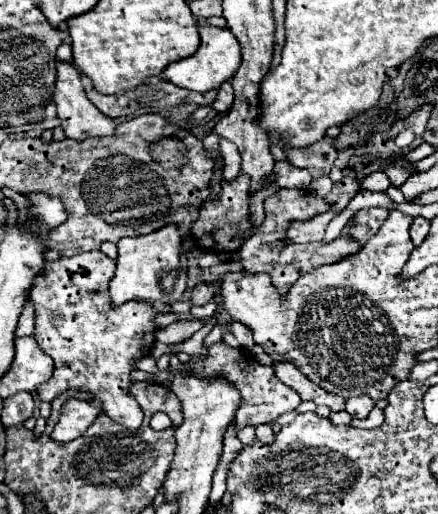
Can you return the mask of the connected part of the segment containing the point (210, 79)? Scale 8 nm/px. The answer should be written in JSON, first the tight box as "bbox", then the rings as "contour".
{"bbox":[163,26,239,92],"contour":[[[201,26],[199,34],[201,34],[199,50],[193,56],[189,56],[187,60],[179,60],[179,62],[171,64],[163,72],[163,76],[179,88],[195,90],[195,92],[209,92],[209,90],[217,90],[239,68],[239,42],[231,36],[231,32],[227,28],[223,30],[223,28],[215,28],[215,26]]]}

